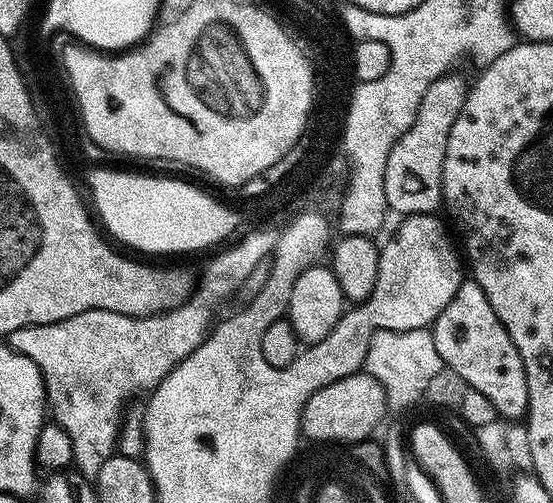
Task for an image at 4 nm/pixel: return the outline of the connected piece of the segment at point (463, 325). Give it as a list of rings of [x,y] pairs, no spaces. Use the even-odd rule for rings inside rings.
[[[463,280],[456,296],[448,300],[448,308],[444,308],[444,312],[440,312],[440,316],[434,321],[432,333],[436,352],[440,352],[445,369],[456,372],[469,389],[488,396],[488,400],[492,400],[492,408],[496,408],[503,419],[518,420],[525,415],[528,408],[528,380],[524,364],[520,360],[520,352],[516,352],[516,344],[512,344],[512,336],[508,336],[504,324],[500,324],[500,316],[496,316],[488,296],[484,296],[484,288],[480,288],[473,280]]]

